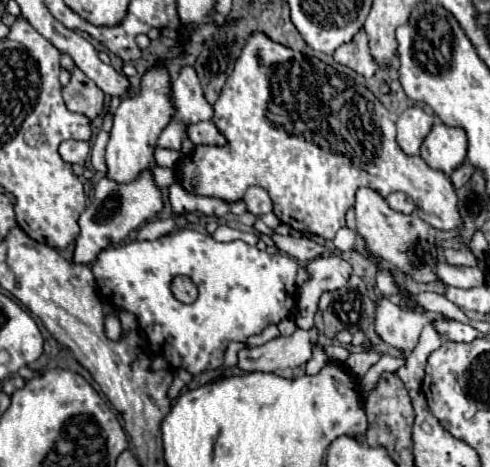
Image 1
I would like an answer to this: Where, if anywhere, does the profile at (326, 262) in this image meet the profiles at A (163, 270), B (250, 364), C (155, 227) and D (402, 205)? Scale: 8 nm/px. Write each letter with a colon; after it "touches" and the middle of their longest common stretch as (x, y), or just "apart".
A: touches (297, 302)
B: touches (305, 328)
C: apart
D: apart

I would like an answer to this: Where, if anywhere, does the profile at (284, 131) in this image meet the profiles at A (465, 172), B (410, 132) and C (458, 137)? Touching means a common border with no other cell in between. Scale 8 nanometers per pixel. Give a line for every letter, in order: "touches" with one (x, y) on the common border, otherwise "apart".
A: touches (452, 182)
B: touches (398, 144)
C: touches (433, 167)

